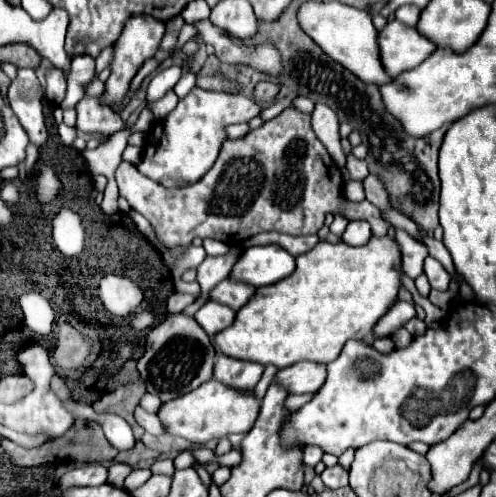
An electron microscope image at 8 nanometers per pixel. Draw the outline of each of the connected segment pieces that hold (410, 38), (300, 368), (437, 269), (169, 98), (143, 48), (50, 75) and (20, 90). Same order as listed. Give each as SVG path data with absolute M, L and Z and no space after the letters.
M397 19L389 21L379 31L379 53L383 69L387 69L389 77L397 77L403 71L415 69L433 51L435 45L427 41L427 37L419 35L415 27L407 27Z
M301 361L287 369L279 369L273 383L283 385L283 389L287 389L291 395L315 393L325 383L325 375L327 375L325 365Z
M431 255L425 259L425 275L431 283L431 289L437 289L437 291L447 291L449 287L449 281L451 281L451 275L443 269L443 265L433 259Z
M167 91L167 95L165 95L163 99L159 99L159 101L155 101L155 103L149 103L151 109L153 109L153 113L155 113L155 119L157 119L157 121L163 121L163 119L175 109L177 101L179 101L177 95L175 95L173 91Z
M139 15L139 17L129 17L127 19L127 25L123 27L123 33L119 35L119 41L115 41L113 45L113 59L111 59L111 75L109 79L105 81L105 87L107 87L107 101L111 105L119 105L127 91L129 91L129 85L131 85L131 79L135 77L137 69L155 55L157 47L159 47L159 41L163 37L163 31L165 31L165 23L151 17L151 15Z
M51 67L47 71L47 89L45 89L45 97L53 103L59 103L65 95L65 75L57 69L57 67Z
M19 69L15 81L9 87L9 105L15 111L21 127L27 131L29 141L41 147L47 141L47 127L41 107L41 85L33 69Z

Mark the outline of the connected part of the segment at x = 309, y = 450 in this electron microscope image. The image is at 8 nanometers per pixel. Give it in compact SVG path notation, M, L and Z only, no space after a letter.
M309 445L309 447L305 447L305 451L303 451L303 463L315 467L315 465L321 461L321 455L323 455L323 451L321 451L319 447Z

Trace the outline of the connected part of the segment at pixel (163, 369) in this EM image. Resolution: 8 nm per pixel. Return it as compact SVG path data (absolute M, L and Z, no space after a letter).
M177 313L167 315L147 331L145 353L137 361L137 371L149 393L157 395L161 401L171 401L207 383L213 377L213 359L215 349L203 327L193 317Z

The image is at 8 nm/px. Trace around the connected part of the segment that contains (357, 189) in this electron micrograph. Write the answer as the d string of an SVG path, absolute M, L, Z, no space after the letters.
M349 181L344 186L345 193L348 199L352 201L362 201L365 199L362 182L360 181Z

